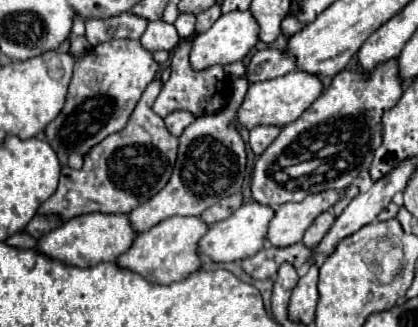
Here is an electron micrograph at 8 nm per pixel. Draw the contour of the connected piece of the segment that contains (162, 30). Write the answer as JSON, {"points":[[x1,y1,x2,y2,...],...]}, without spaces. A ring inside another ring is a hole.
{"points":[[155,20,155,22,149,22,149,26,143,32,143,36,139,38,139,42,145,50,153,52,153,50,173,50,181,42,181,38,177,36,175,26]]}

